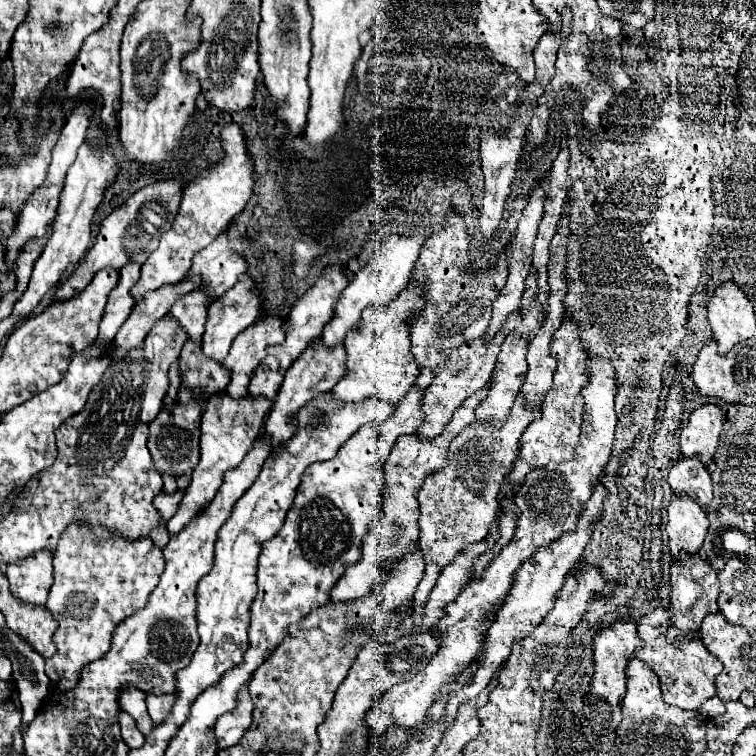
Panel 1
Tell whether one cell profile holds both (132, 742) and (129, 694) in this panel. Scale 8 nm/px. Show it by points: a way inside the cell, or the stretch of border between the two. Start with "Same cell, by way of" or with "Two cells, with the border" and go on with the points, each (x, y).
Two cells, with the border (121, 712), (129, 713), (132, 717), (134, 717), (138, 729), (146, 736)

